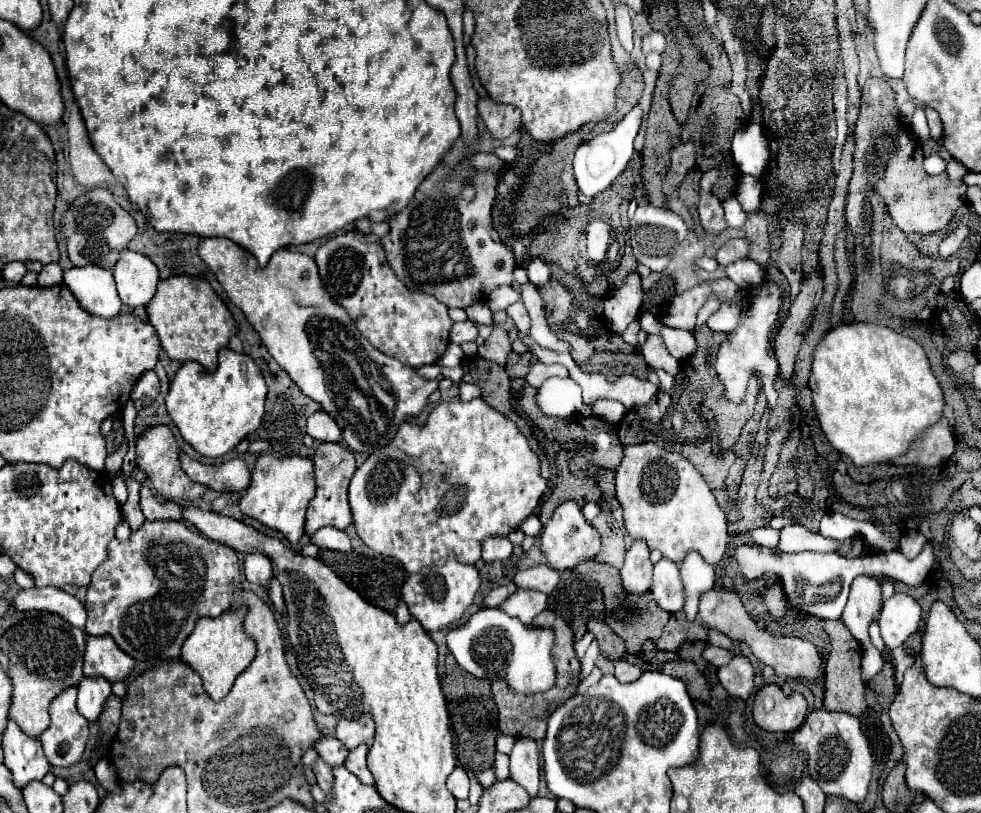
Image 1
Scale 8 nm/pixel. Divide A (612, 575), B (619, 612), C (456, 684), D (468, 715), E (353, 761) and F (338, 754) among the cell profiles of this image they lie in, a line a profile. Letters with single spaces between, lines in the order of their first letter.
A B
C D
E
F

